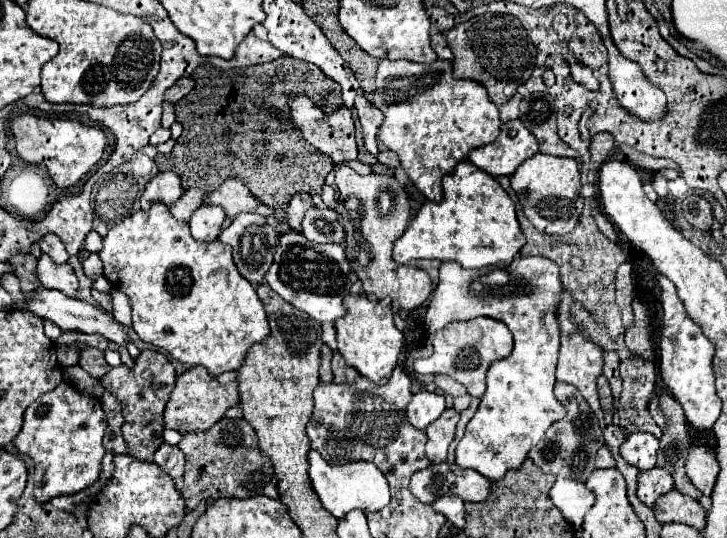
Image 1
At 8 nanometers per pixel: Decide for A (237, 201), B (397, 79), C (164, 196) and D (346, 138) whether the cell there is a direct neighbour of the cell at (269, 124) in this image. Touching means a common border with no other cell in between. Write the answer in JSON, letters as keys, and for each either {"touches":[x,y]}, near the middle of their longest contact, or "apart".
{"A":{"touches":[247,189]},"B":"apart","C":{"touches":[176,174]},"D":{"touches":[301,130]}}

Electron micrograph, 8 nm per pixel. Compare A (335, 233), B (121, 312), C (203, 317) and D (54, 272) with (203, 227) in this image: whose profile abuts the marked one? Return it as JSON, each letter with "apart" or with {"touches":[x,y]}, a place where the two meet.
{"A":"apart","B":"apart","C":{"touches":[196,239]},"D":"apart"}

